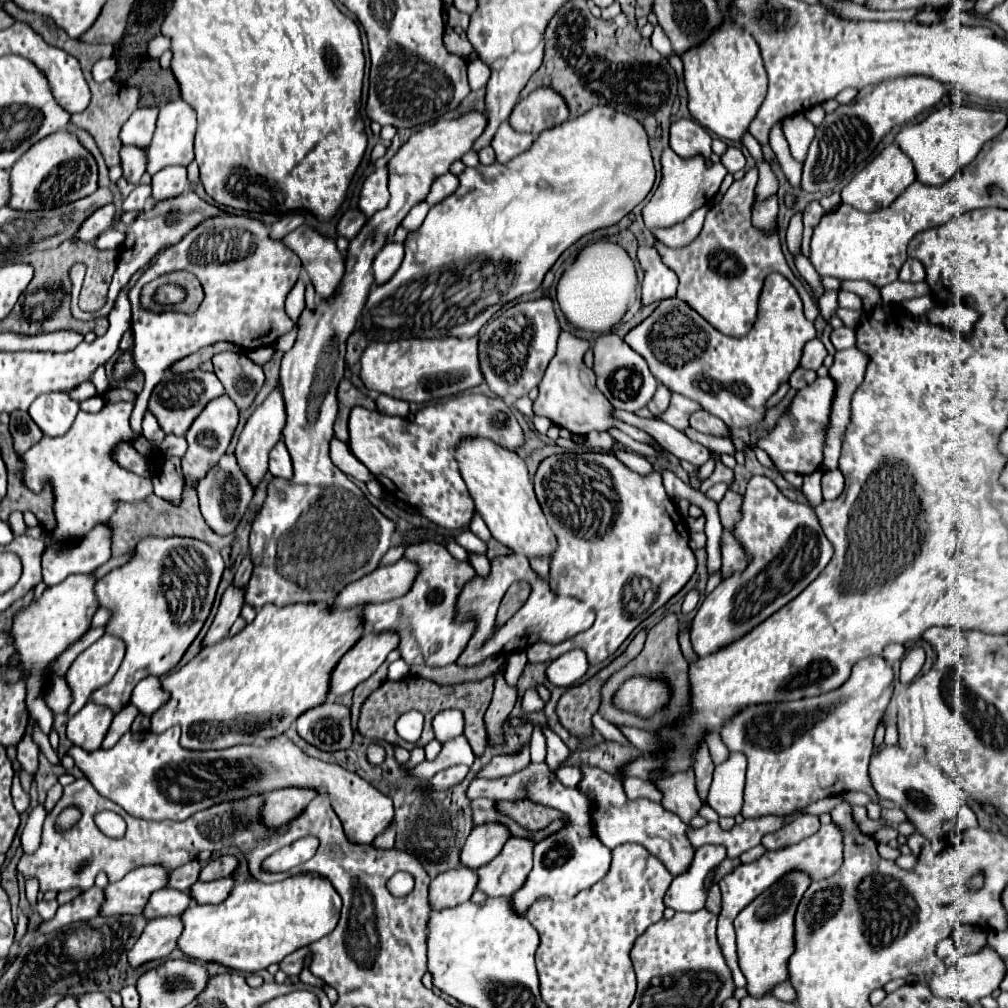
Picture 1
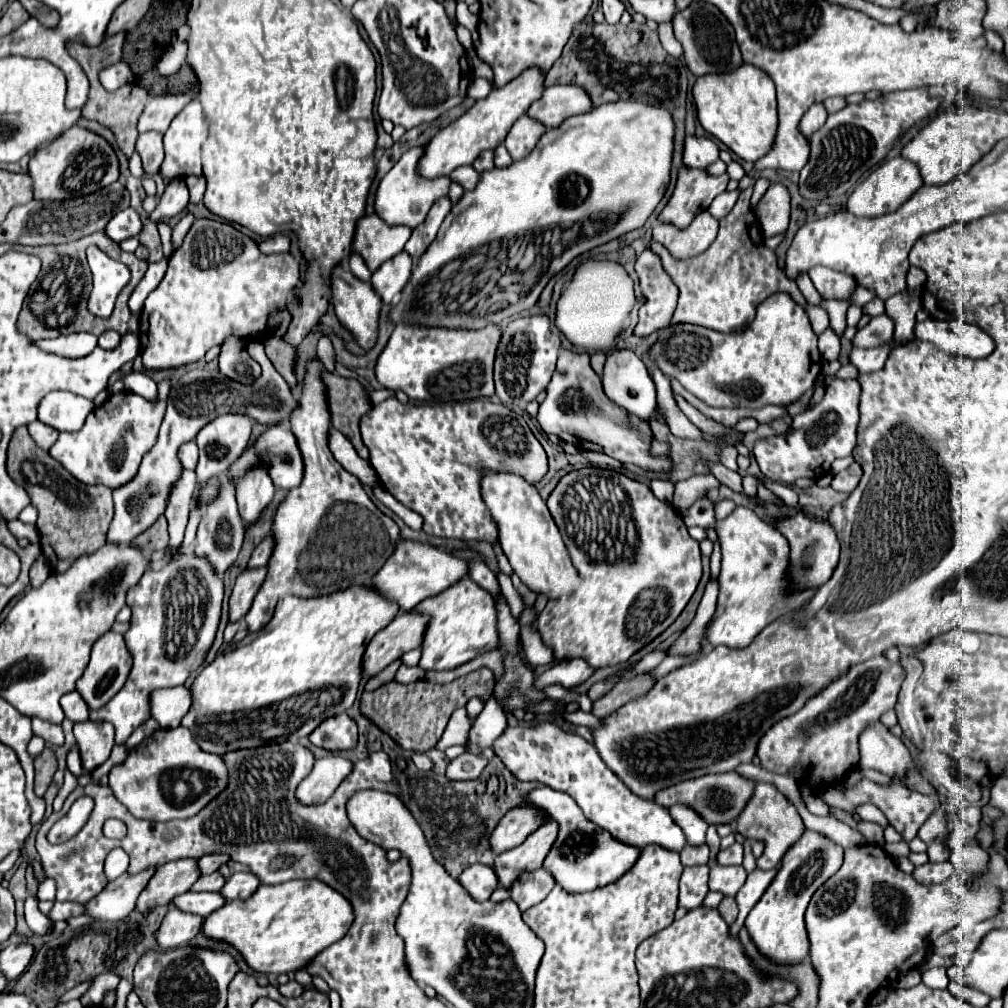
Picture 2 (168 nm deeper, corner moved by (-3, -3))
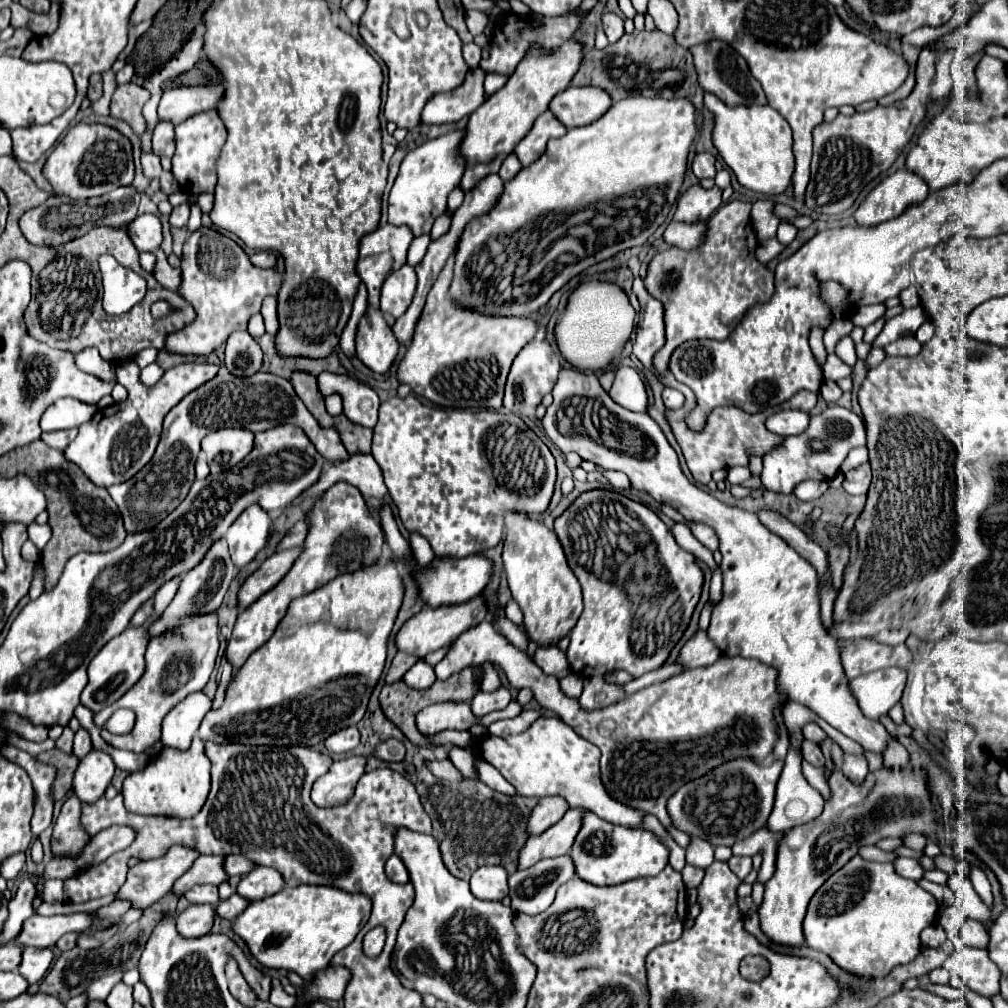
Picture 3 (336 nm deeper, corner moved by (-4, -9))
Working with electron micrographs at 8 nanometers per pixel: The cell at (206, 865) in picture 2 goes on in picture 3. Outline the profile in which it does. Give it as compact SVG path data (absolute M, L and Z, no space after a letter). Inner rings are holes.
M227 855L225 857L225 871L227 871L227 875L247 875L255 867L257 865L251 863L251 859L247 859L245 855Z

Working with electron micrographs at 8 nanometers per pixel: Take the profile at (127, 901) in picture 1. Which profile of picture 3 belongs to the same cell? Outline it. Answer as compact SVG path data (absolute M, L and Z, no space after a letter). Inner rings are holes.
M201 855L195 865L177 879L177 883L173 885L173 891L183 895L187 889L191 889L193 885L221 885L225 881L229 881L229 875L223 871L223 859L221 855Z

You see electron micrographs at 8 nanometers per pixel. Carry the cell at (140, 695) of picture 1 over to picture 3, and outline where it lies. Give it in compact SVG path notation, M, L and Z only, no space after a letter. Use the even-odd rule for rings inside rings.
M205 693L187 695L163 719L163 735L161 735L163 747L181 749L181 751L187 749L209 709L211 709L211 699Z

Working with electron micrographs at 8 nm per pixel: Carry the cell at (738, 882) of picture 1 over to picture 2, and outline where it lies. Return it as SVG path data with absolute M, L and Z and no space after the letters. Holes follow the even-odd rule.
M778 867L774 869L768 869L768 871L762 871L762 869L754 869L752 873L748 873L748 879L746 883L742 885L742 889L736 893L736 903L738 903L738 919L730 925L730 935L736 937L738 931L742 929L744 925L744 919L746 915L750 913L750 909L760 901L760 897L764 895L764 891L768 889L768 885L772 883L774 875L778 873Z

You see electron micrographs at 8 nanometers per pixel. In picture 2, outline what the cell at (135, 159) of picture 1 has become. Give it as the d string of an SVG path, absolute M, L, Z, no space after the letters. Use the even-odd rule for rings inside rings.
M150 131L138 135L136 141L136 153L142 159L142 169L146 175L158 173L162 161L164 161L164 149L162 149L162 133Z

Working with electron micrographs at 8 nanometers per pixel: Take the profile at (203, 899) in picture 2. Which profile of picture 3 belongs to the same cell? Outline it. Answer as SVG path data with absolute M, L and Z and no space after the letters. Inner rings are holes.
M231 895L227 901L221 901L215 909L217 909L217 915L219 917L223 917L223 919L235 919L237 915L241 915L243 913L243 909L249 905L251 901L249 899L243 899L241 895Z

